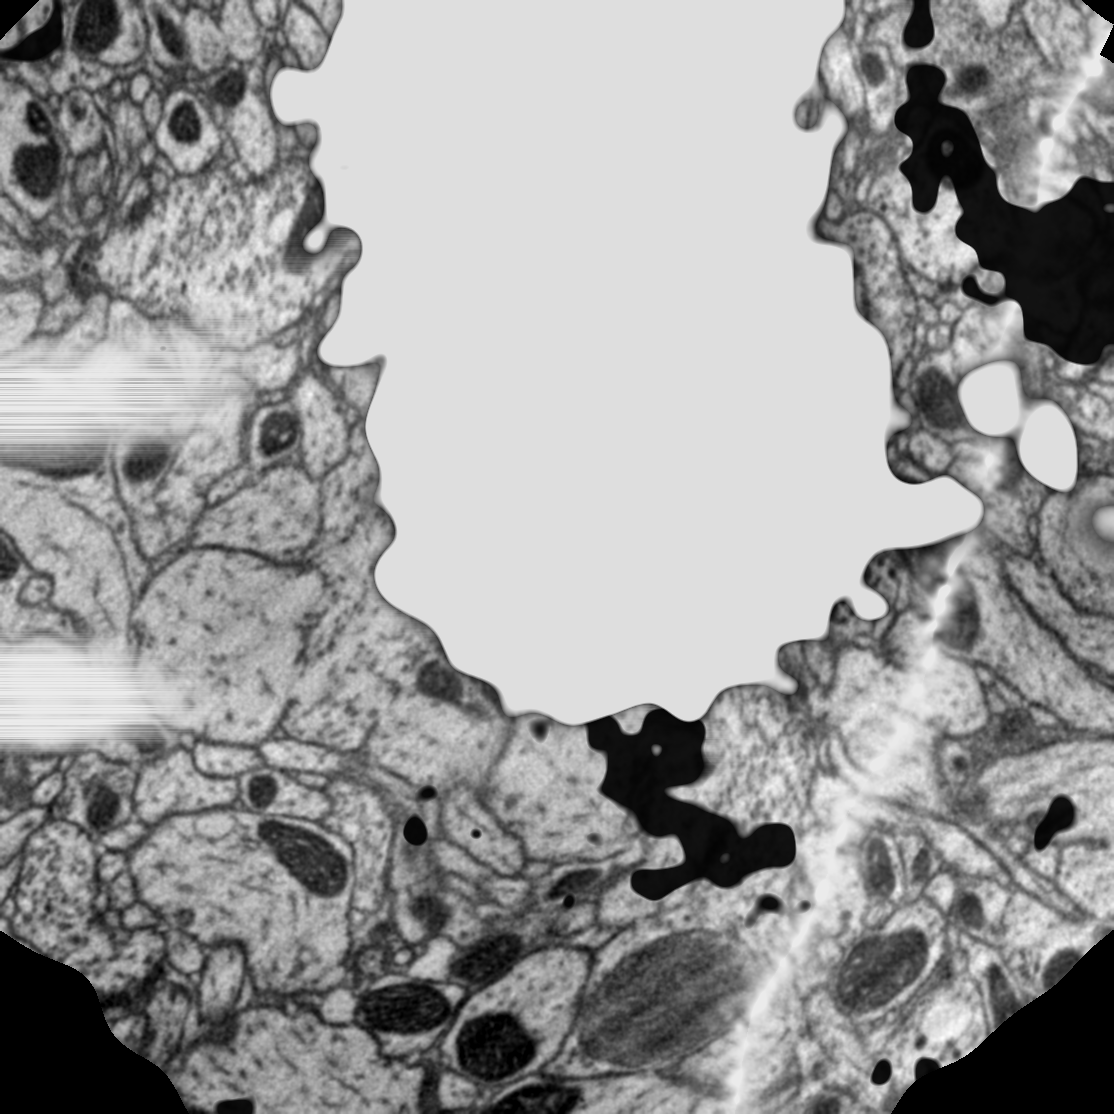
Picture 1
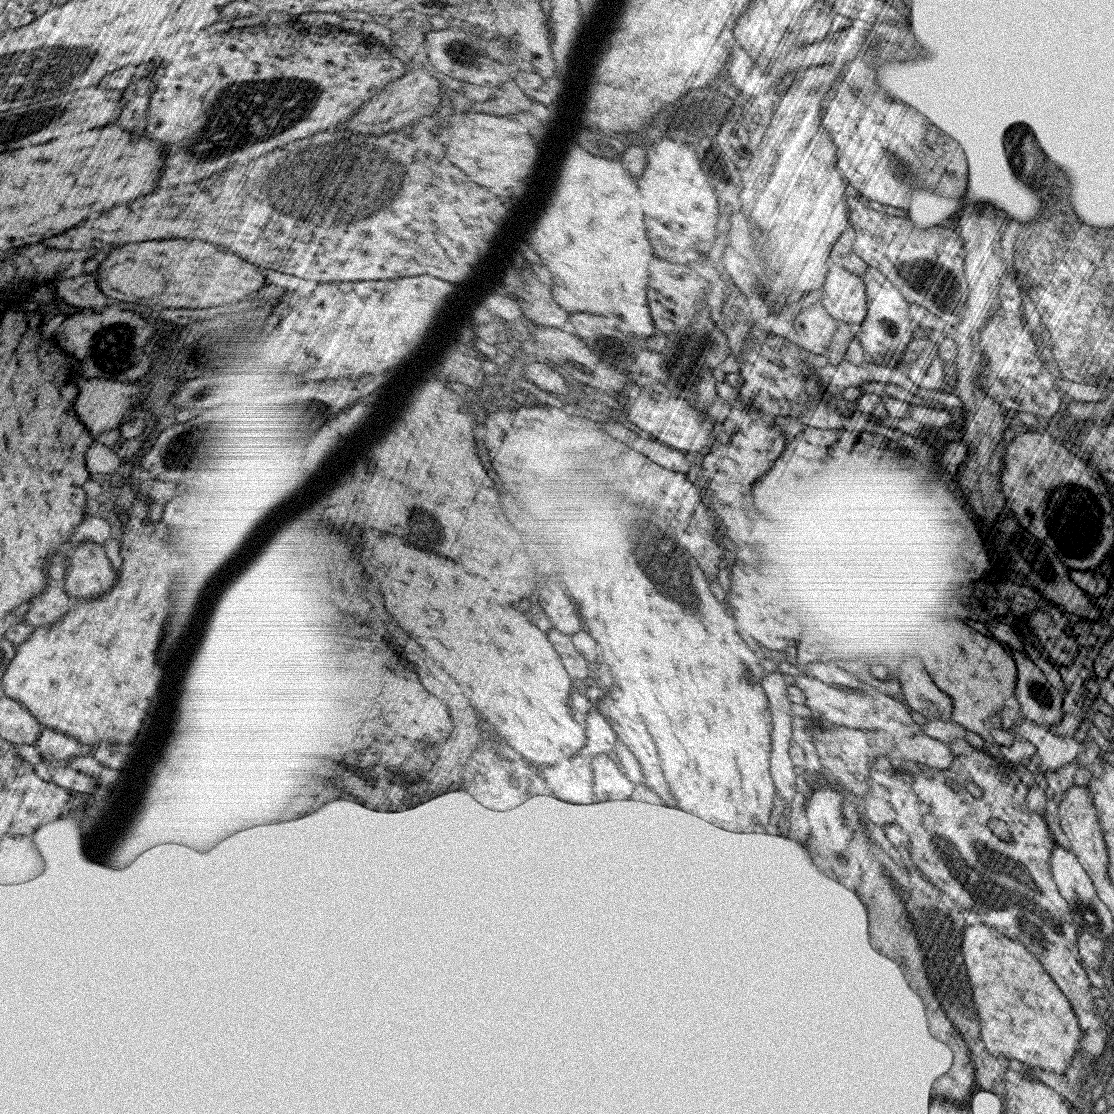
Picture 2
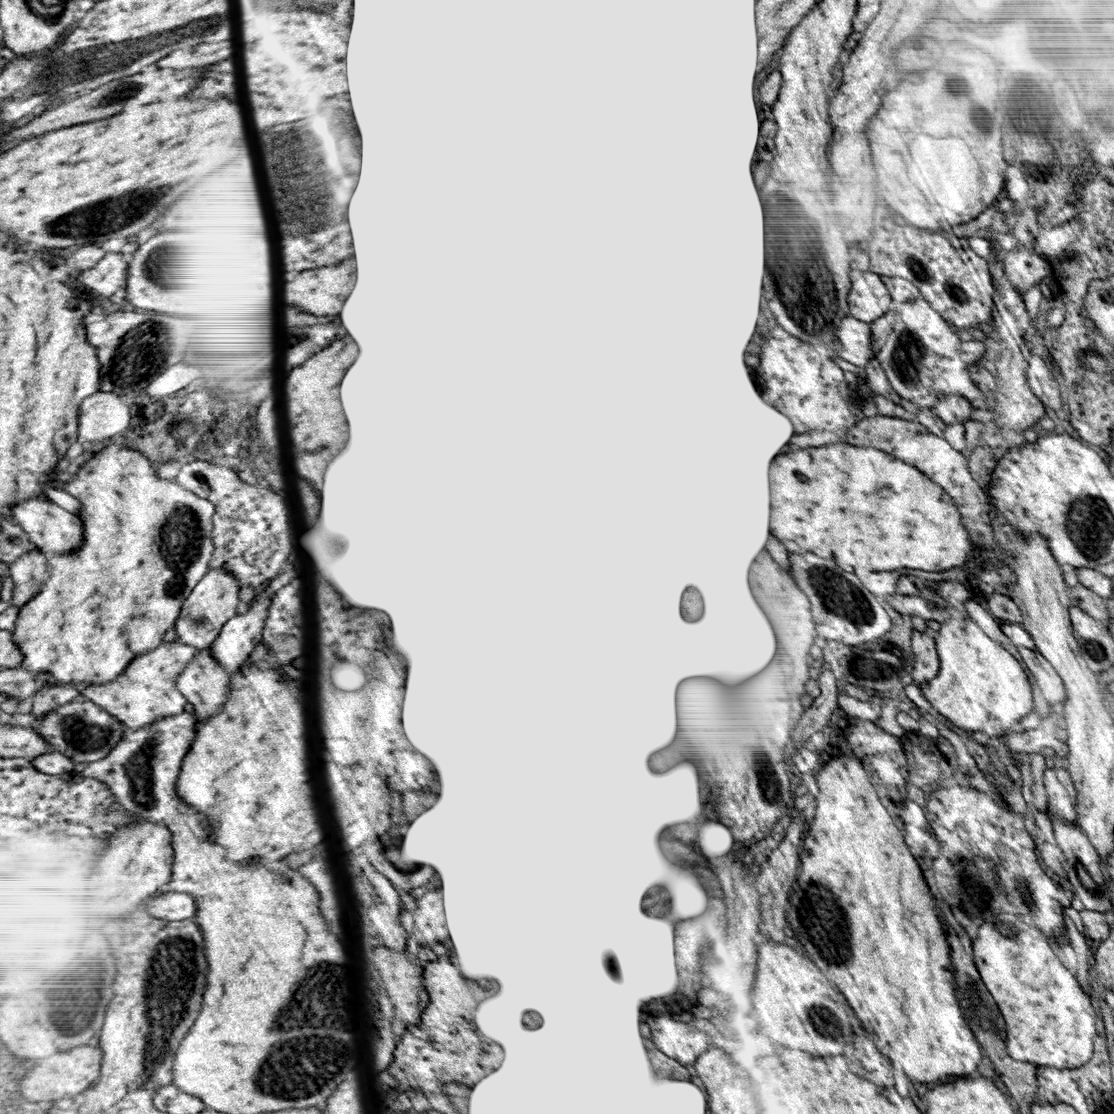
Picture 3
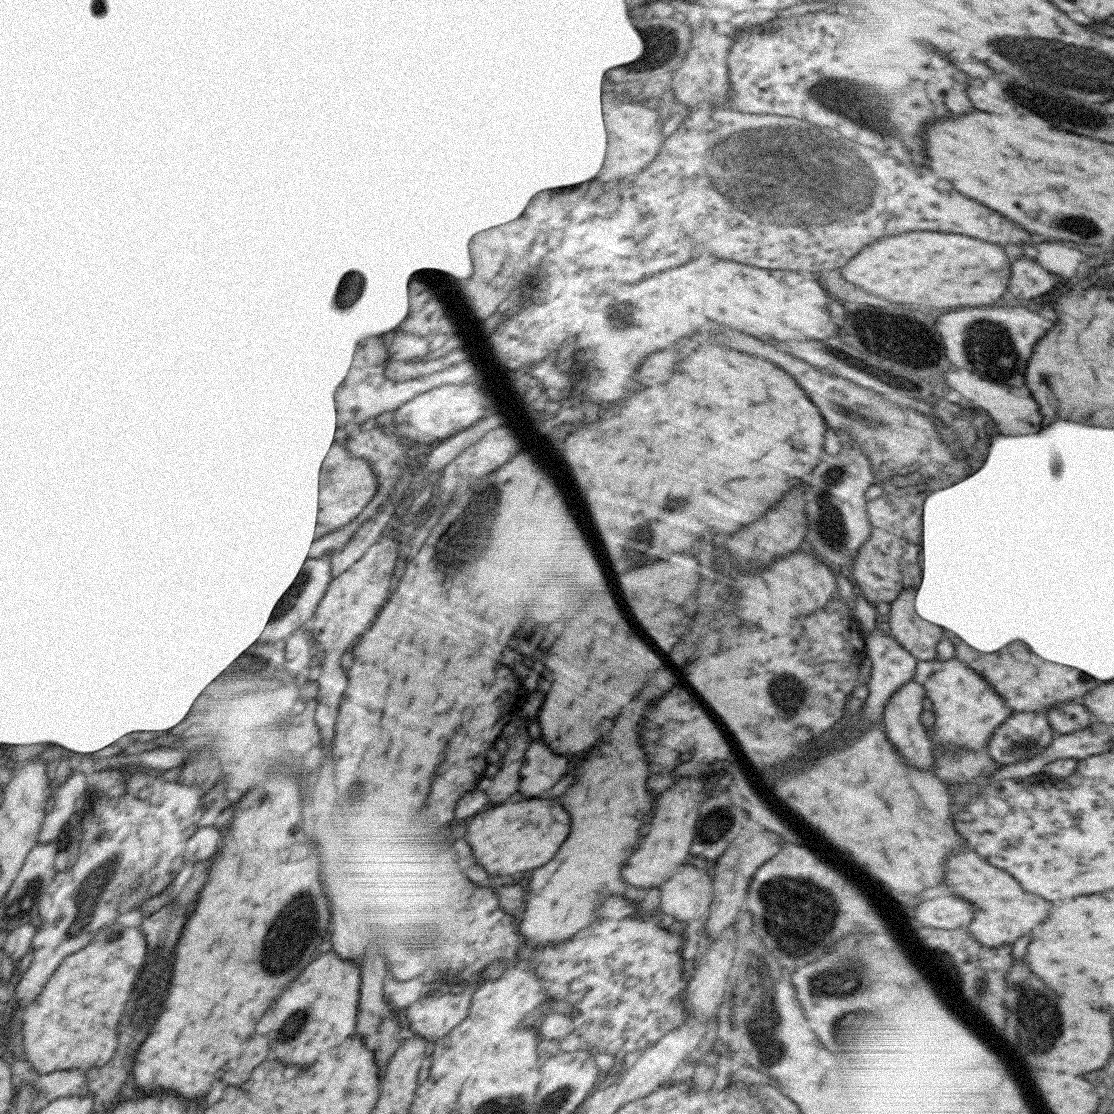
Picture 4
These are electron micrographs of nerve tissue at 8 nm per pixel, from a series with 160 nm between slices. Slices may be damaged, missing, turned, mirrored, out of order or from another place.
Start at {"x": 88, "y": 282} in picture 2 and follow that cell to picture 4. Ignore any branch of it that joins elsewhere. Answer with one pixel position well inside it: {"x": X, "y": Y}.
{"x": 1028, "y": 280}

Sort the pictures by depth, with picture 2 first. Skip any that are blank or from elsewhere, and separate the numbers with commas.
2, 4, 3, 1

